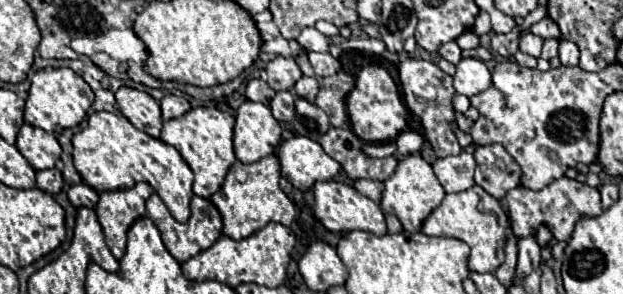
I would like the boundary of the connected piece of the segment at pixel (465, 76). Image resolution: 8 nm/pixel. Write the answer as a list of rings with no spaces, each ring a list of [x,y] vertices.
[[[463,58],[457,64],[457,72],[453,76],[457,94],[463,94],[467,98],[485,92],[491,86],[491,72],[485,66],[485,62],[477,58]]]

